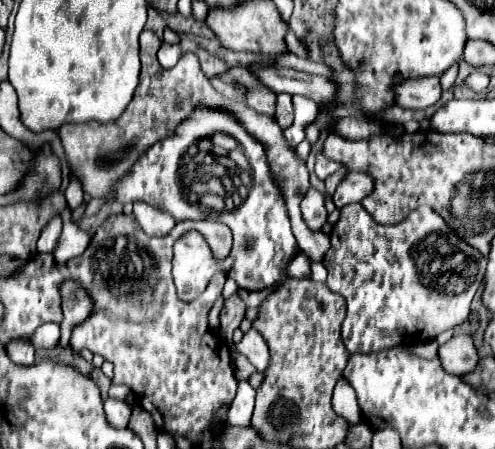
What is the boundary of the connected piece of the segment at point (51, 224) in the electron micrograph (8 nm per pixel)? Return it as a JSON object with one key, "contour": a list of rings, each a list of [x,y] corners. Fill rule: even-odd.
{"contour":[[[60,215],[58,217],[52,217],[48,221],[48,225],[44,227],[44,231],[40,233],[40,239],[38,239],[38,251],[40,253],[52,253],[54,247],[56,247],[56,241],[60,237],[60,231],[62,231],[62,219]]]}

